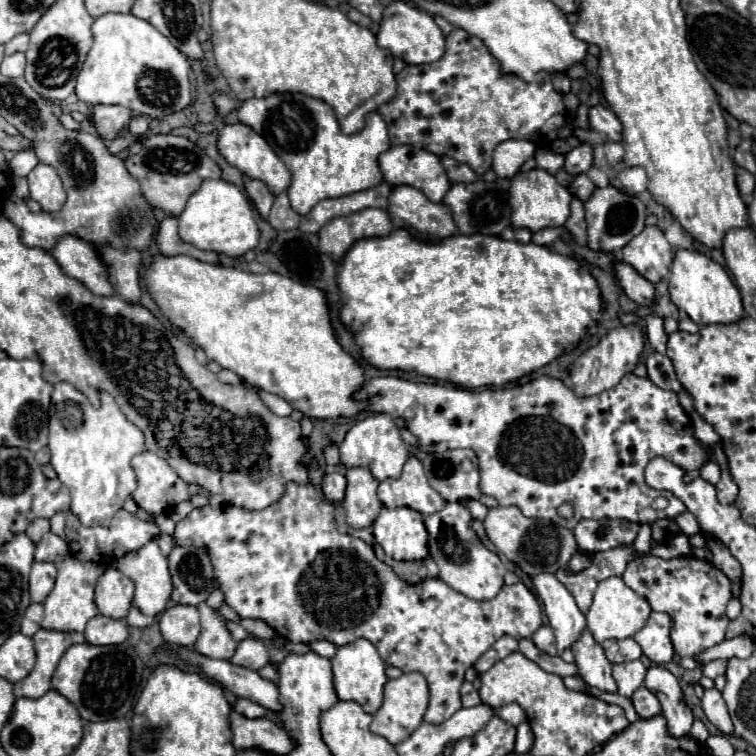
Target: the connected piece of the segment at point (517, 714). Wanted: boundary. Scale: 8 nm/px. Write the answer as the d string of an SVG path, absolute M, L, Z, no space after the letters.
M508 703L508 705L500 707L496 713L498 713L500 719L504 719L504 721L508 721L512 725L518 725L518 723L526 721L526 713L518 703Z

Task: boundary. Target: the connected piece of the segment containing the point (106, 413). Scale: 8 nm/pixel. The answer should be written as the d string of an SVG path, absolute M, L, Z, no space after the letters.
M58 383L54 385L50 405L48 447L52 453L50 463L58 479L70 489L70 511L84 527L110 525L114 513L122 509L124 501L136 489L136 475L130 459L146 449L144 433L122 415L112 397L104 395L100 409L94 409L84 393L70 383Z

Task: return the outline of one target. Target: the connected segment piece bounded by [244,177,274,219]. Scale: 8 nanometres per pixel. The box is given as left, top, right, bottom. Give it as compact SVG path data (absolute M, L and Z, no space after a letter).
M246 177L244 181L246 181L246 193L250 195L258 213L262 215L262 219L268 219L270 207L274 203L274 195L270 193L270 189L262 181L256 181L256 179L250 179L250 177Z

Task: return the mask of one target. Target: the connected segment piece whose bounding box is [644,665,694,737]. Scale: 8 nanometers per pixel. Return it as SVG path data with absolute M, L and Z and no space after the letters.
M652 665L646 673L644 685L660 699L662 715L668 721L670 735L674 737L686 735L692 727L694 717L692 717L690 707L684 701L684 693L678 679L666 667Z

